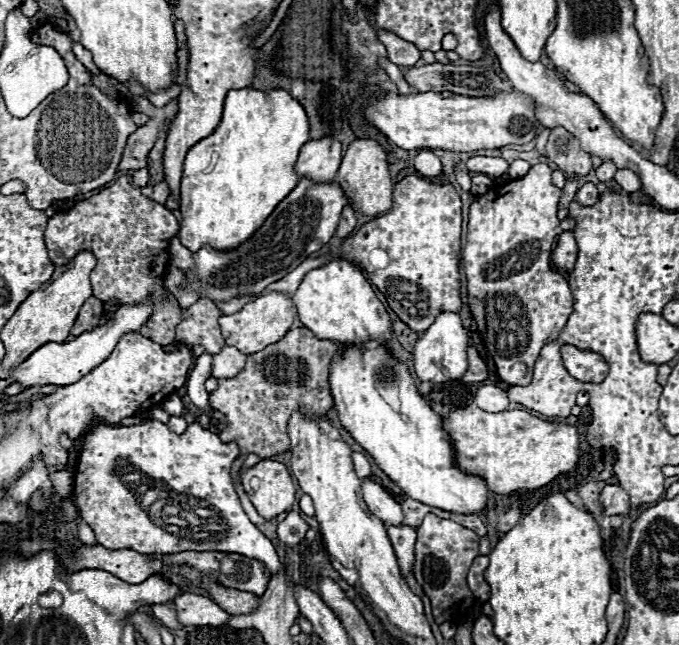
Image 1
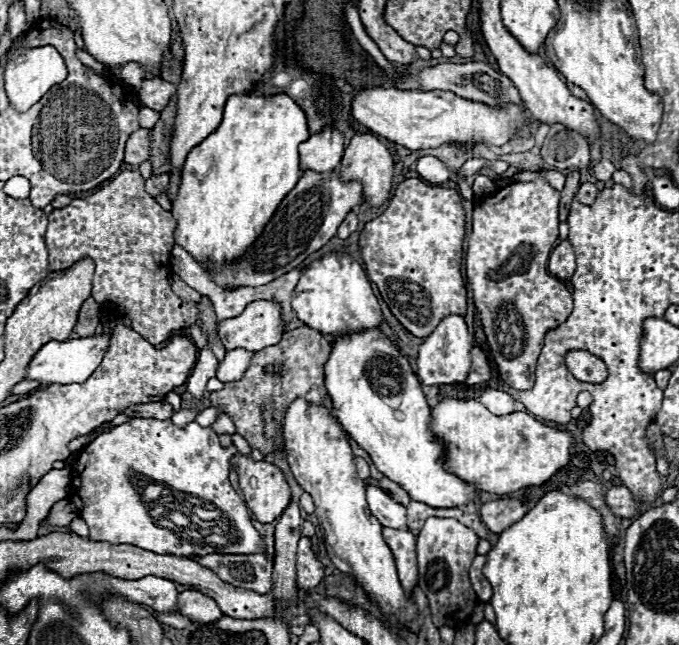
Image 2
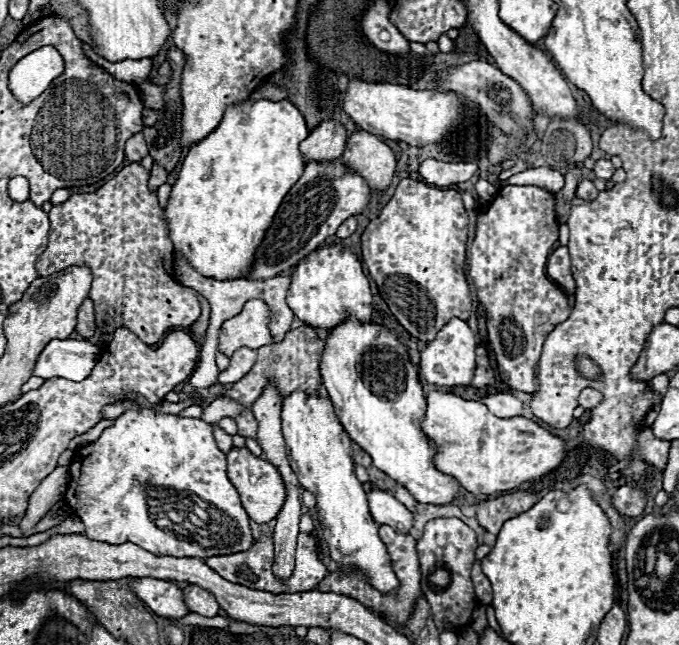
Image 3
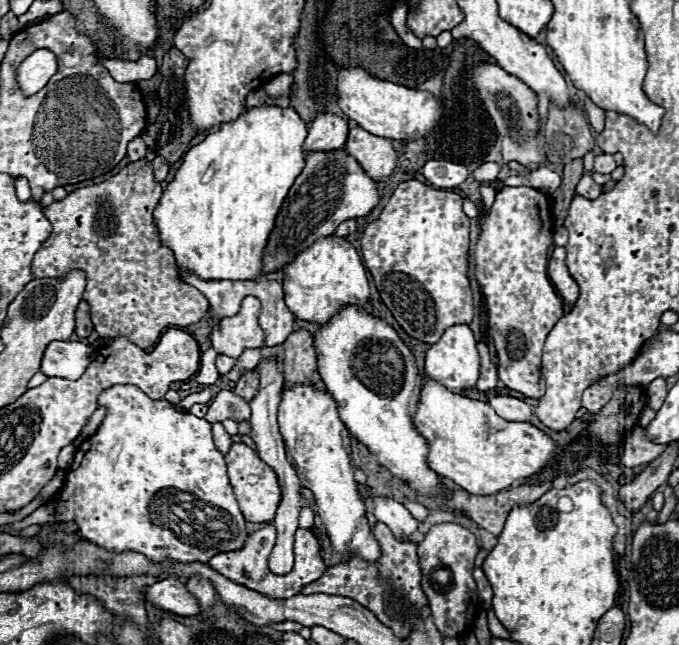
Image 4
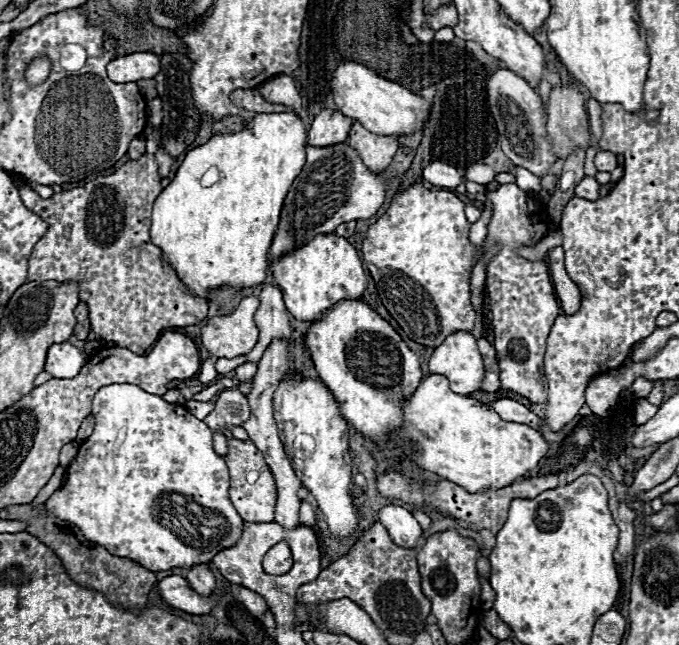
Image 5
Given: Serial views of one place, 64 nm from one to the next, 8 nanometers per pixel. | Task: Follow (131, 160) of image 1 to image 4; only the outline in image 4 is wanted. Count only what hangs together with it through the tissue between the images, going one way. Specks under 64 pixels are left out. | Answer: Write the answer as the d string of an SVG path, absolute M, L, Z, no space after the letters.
M132 140L132 142L128 144L128 158L130 158L132 162L144 158L144 154L146 154L146 144L144 144L144 140Z

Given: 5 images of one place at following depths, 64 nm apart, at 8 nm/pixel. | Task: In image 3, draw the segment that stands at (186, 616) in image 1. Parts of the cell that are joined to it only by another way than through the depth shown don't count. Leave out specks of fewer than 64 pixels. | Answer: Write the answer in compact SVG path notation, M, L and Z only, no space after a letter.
M188 584L184 588L184 602L190 608L190 612L202 616L216 616L220 610L216 598L208 590L202 590L202 586L194 586L194 584Z

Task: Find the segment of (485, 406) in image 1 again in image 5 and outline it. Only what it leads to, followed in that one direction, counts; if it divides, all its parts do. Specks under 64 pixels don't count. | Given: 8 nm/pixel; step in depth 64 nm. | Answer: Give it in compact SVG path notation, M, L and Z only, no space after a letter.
M496 400L492 402L492 408L500 414L502 420L506 422L518 422L518 424L528 424L530 428L534 430L542 430L544 426L544 420L538 418L536 414L532 414L526 406L522 406L520 402L516 400Z

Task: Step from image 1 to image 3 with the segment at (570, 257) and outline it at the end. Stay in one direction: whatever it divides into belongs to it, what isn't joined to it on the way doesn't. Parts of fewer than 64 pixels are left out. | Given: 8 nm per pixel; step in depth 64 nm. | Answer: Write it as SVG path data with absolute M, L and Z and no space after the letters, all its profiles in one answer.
M560 246L556 248L550 258L548 258L548 276L568 294L574 296L576 292L576 282L572 278L570 272L570 256L568 256L568 248Z

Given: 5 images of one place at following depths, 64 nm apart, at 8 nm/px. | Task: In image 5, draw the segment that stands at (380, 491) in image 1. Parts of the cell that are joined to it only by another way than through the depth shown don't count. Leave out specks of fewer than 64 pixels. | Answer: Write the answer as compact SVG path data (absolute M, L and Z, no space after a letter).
M384 506L380 510L378 520L386 526L394 544L402 548L418 548L418 538L422 536L422 528L408 510L400 506Z

